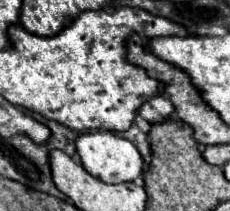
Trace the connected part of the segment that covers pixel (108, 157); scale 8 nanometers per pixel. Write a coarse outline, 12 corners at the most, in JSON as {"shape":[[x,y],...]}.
{"shape":[[112,131],[82,133],[76,151],[104,183],[134,181],[142,155]]}

